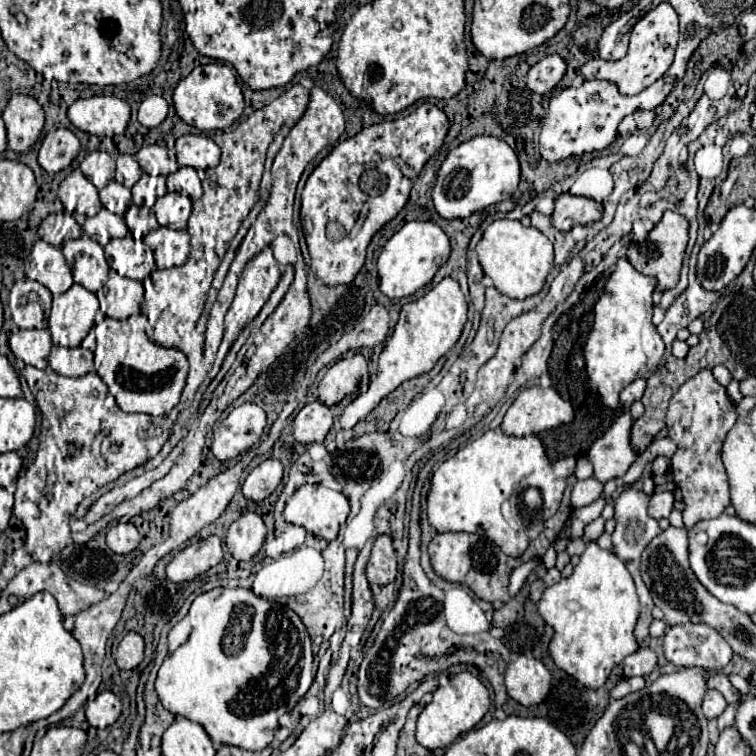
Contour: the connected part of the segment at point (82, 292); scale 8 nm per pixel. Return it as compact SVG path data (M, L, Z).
M75 283L65 293L53 297L49 333L59 347L79 347L89 329L103 319L105 314L101 315L95 293Z

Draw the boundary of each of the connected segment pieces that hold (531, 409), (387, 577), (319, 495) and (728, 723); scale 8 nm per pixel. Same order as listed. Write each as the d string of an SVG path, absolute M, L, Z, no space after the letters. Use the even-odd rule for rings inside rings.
M553 387L523 389L503 417L501 429L507 435L525 437L573 421L575 411Z
M379 535L367 563L367 579L371 585L383 587L393 583L395 575L397 575L397 559L391 545L391 537Z
M303 485L287 501L283 517L287 523L301 525L315 537L333 541L349 515L349 501L343 493L323 485Z
M729 705L719 717L717 717L717 723L719 723L719 729L723 731L725 727L733 727L735 725L735 711L737 711L737 705Z

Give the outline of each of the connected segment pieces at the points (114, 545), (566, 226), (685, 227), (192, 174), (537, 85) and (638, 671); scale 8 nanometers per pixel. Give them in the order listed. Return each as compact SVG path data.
M117 523L117 525L109 527L109 531L107 531L107 545L111 551L115 551L119 555L131 553L139 545L139 541L141 541L141 537L133 523Z
M563 193L555 199L555 211L551 215L553 227L559 231L569 231L575 225L589 225L599 221L603 215L601 205L587 197L575 197L571 193Z
M665 211L663 219L647 235L645 243L629 245L627 259L637 271L657 277L657 291L667 291L679 283L679 273L681 273L687 241L689 241L689 221L675 211Z
M179 167L177 173L171 173L166 178L167 191L185 193L191 199L199 199L203 195L201 180L193 167Z
M559 55L543 57L537 65L533 65L527 73L527 87L535 93L549 93L565 75L565 61Z
M641 647L639 651L635 651L635 653L625 657L625 661L623 661L623 673L625 673L625 677L649 675L655 665L657 665L655 653L649 647Z

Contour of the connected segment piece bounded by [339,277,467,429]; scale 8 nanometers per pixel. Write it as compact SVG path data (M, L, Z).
M445 277L419 301L411 301L403 305L395 331L389 337L383 353L379 355L377 374L371 378L367 393L359 395L345 407L339 419L341 427L343 429L355 427L379 405L381 399L385 399L391 391L395 391L403 381L413 379L421 373L429 373L433 365L457 343L465 327L465 321L467 321L467 301L459 289L459 283L451 277Z

